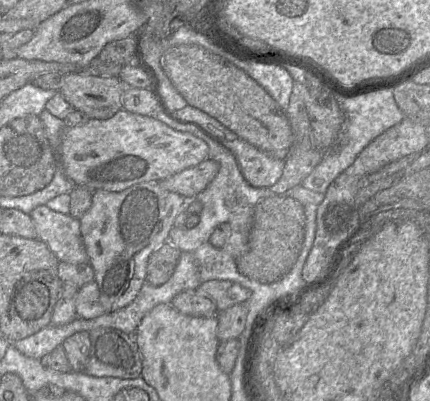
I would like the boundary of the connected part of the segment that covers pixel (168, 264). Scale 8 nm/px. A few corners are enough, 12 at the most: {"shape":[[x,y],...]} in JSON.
{"shape":[[168,242],[148,261],[146,282],[166,283],[181,252]]}

